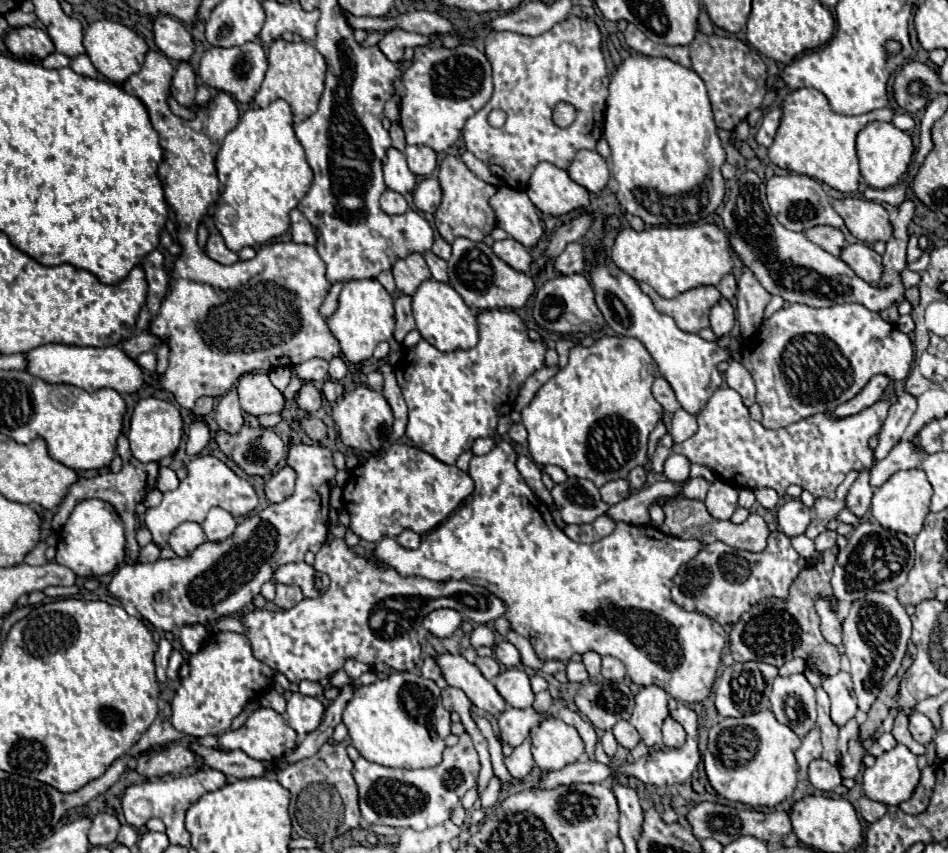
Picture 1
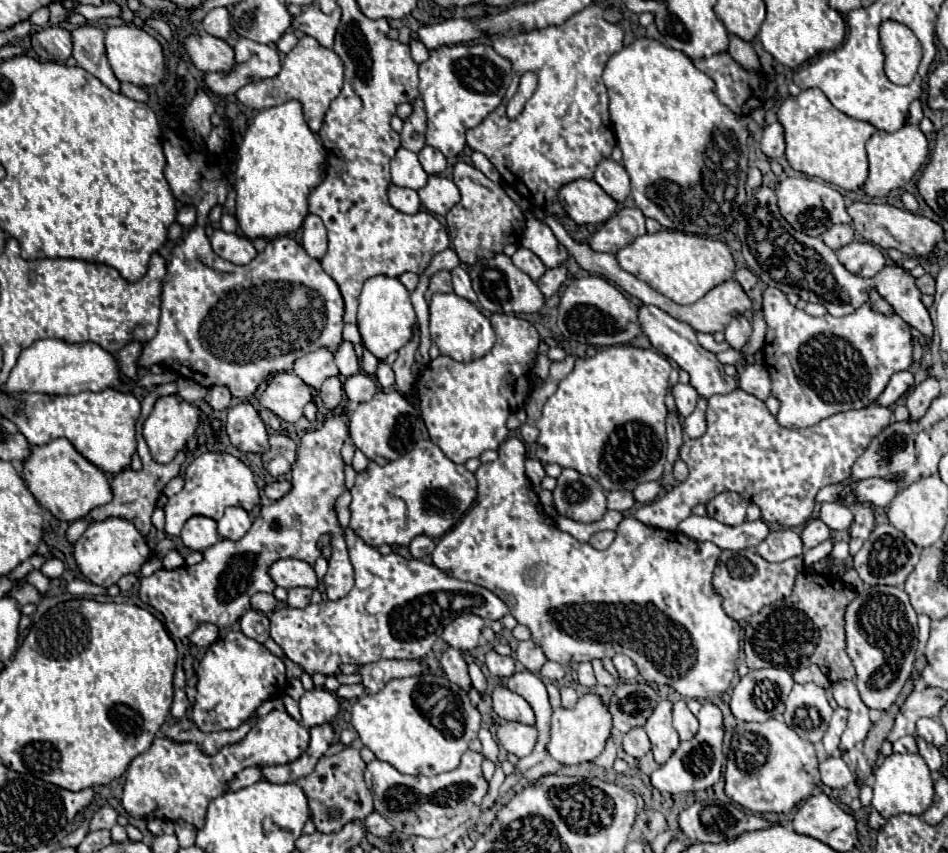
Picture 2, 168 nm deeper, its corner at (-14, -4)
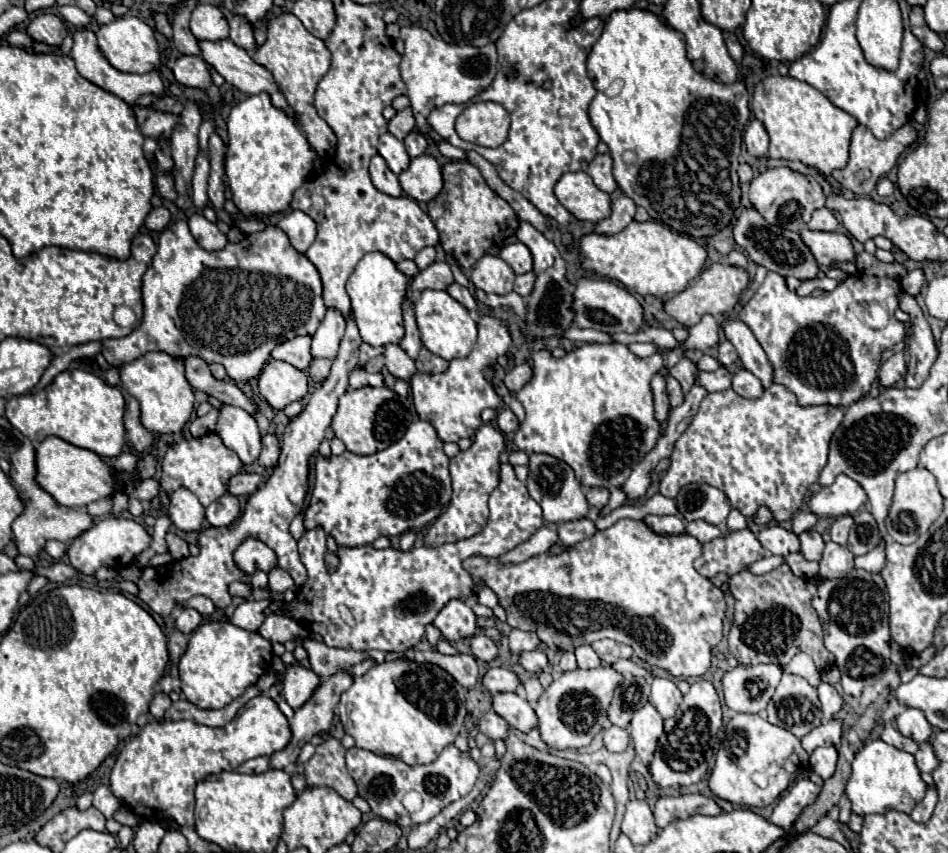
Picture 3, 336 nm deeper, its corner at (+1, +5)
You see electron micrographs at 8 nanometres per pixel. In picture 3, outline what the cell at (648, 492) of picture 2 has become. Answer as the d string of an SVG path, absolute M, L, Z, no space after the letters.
M612 489L612 495L610 495L610 501L608 501L608 505L600 511L600 517L604 517L604 515L608 515L610 511L614 511L616 507L620 507L620 505L624 505L626 503L626 495L622 493L622 489Z

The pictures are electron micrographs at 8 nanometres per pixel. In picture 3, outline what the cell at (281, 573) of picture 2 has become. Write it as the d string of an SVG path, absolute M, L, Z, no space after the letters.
M248 537L248 539L242 539L240 545L236 547L234 561L248 575L258 569L268 573L272 567L276 567L276 553L260 539Z

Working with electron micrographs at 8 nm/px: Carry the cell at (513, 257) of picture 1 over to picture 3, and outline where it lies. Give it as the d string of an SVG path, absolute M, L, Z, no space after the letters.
M516 241L516 243L510 243L510 245L504 245L500 249L500 257L514 269L516 275L522 275L522 273L528 273L532 271L532 253L530 249Z

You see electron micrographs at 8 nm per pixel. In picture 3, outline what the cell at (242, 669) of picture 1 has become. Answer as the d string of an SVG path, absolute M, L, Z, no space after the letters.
M230 621L202 623L190 635L188 649L178 665L182 693L188 701L202 709L222 709L268 671L272 655L272 643L258 633L240 629Z

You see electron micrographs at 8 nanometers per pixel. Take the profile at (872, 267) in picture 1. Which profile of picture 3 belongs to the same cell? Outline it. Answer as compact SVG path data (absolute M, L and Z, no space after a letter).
M802 229L800 237L806 247L812 251L816 263L830 265L832 261L854 261L854 247L844 233L826 233L826 231L810 231Z

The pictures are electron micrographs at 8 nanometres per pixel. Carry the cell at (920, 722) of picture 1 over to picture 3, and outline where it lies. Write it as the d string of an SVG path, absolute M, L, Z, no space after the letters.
M904 709L904 713L900 713L896 723L898 723L898 731L904 737L914 739L916 743L924 743L932 735L932 725L928 723L926 715L920 709Z

